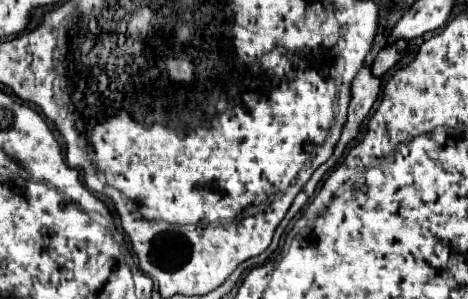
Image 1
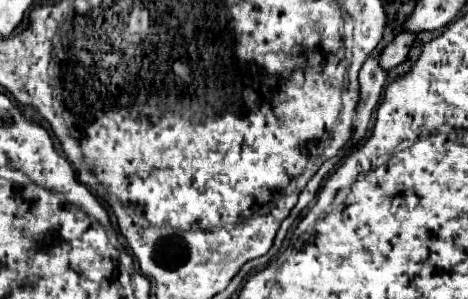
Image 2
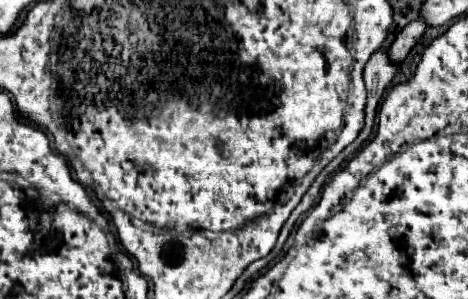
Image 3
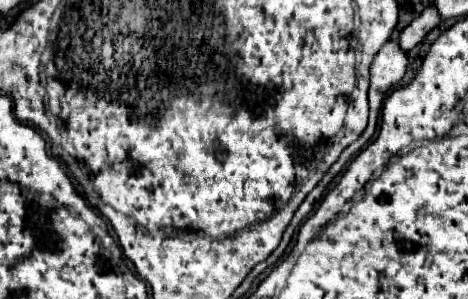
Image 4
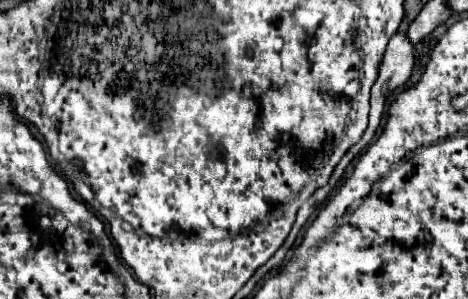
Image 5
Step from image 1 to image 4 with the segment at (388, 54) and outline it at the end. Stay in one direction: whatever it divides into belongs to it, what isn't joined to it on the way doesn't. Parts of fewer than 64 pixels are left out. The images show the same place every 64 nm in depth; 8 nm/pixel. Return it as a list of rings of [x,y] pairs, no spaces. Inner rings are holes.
[[[426,8],[418,18],[414,18],[404,30],[402,30],[402,34],[400,34],[400,38],[398,38],[398,46],[404,50],[404,52],[408,52],[410,48],[414,48],[434,26],[438,26],[440,24],[440,16],[438,16],[438,12],[436,12],[436,8]]]

